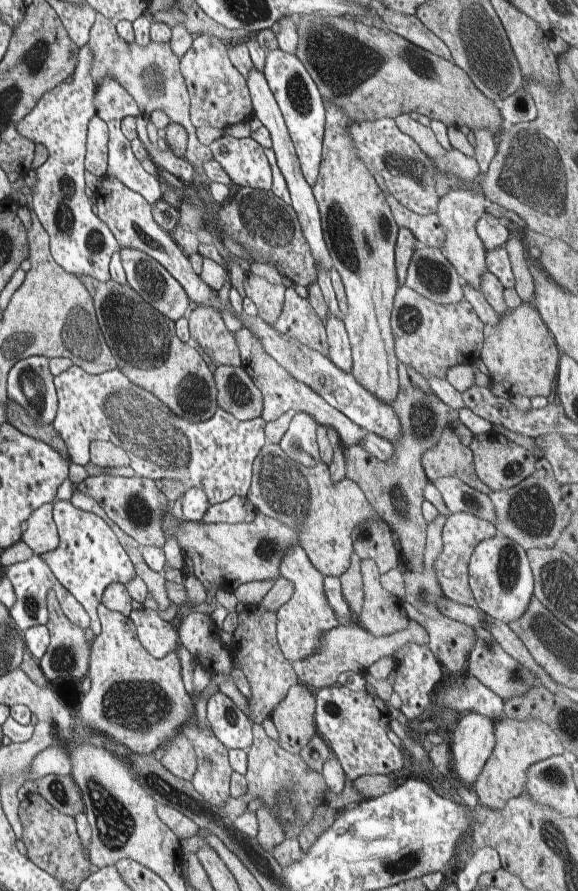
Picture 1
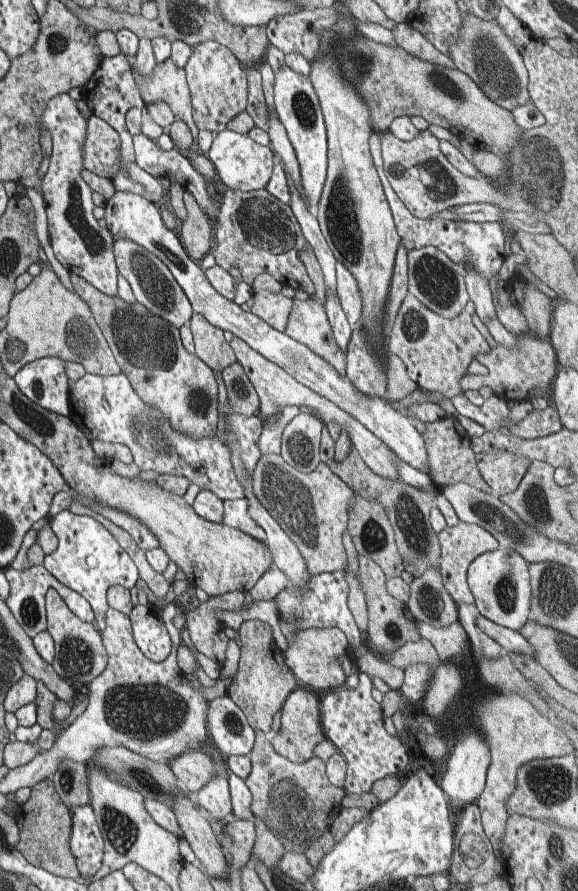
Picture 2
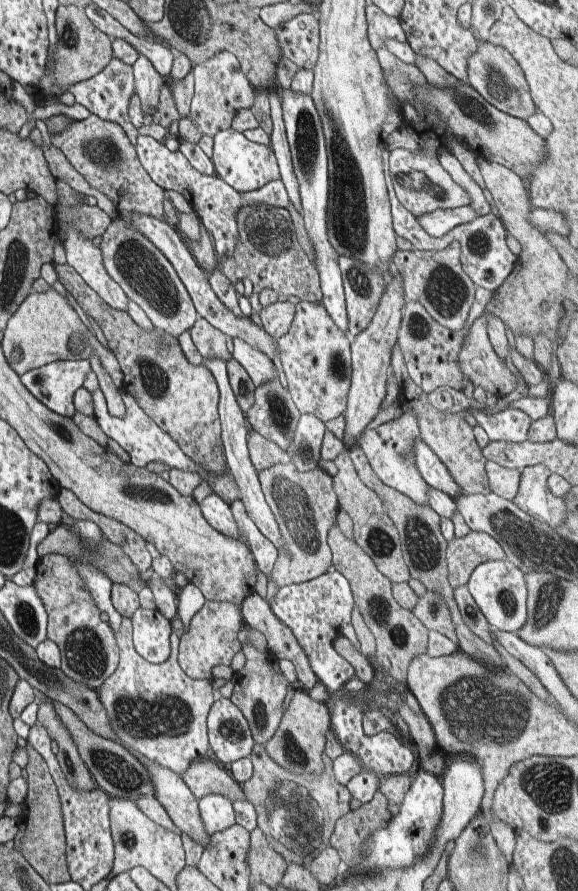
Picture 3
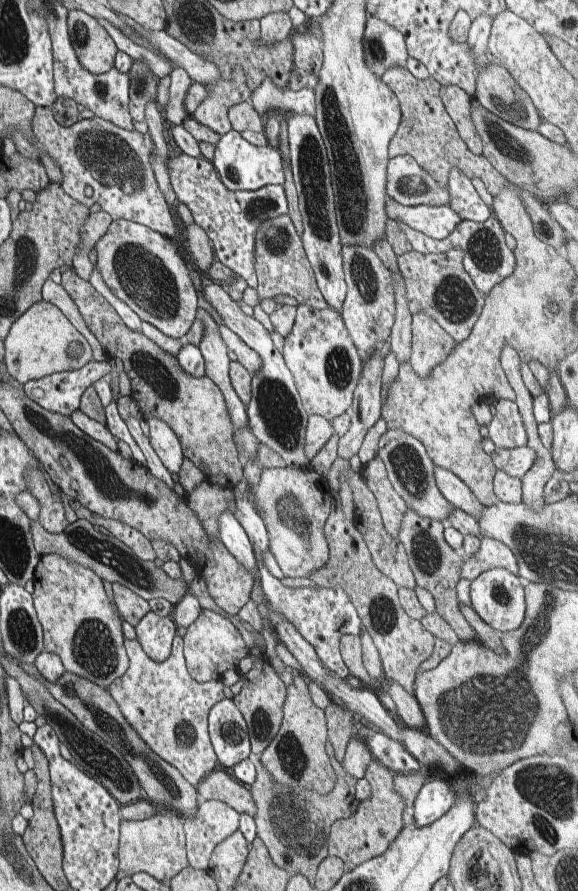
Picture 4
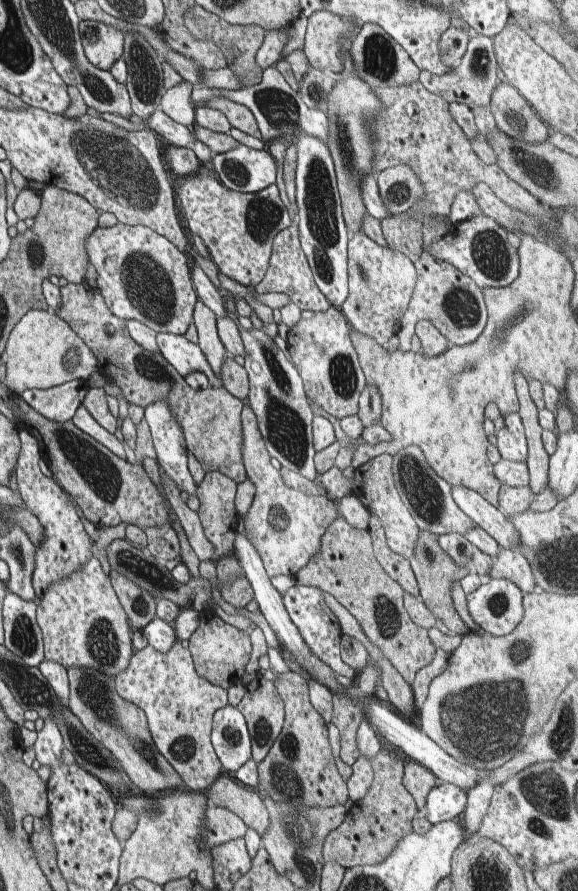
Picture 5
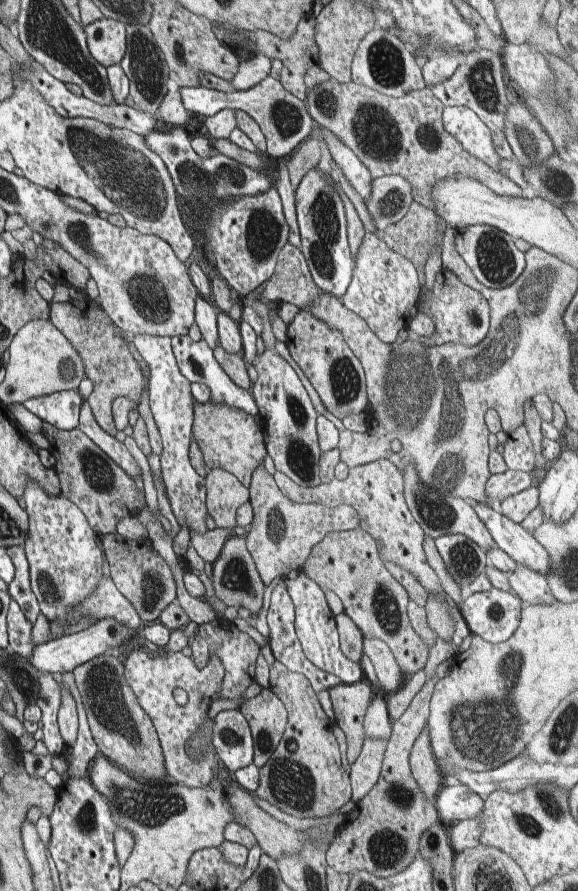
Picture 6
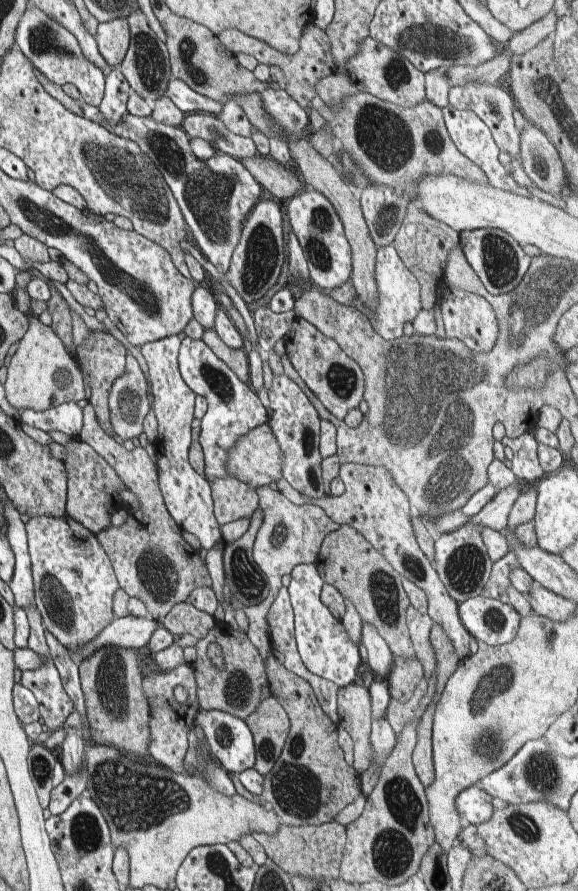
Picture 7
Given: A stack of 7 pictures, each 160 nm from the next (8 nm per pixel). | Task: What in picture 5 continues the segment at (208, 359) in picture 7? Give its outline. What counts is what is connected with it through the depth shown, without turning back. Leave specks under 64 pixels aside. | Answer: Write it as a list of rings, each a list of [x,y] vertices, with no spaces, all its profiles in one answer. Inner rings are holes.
[[[157,333],[156,344],[163,358],[180,374],[182,377],[190,372],[202,372],[210,380],[211,386],[223,387],[221,378],[214,374],[210,368],[206,356],[202,354],[199,344],[188,342],[184,335],[174,335],[173,333]]]

